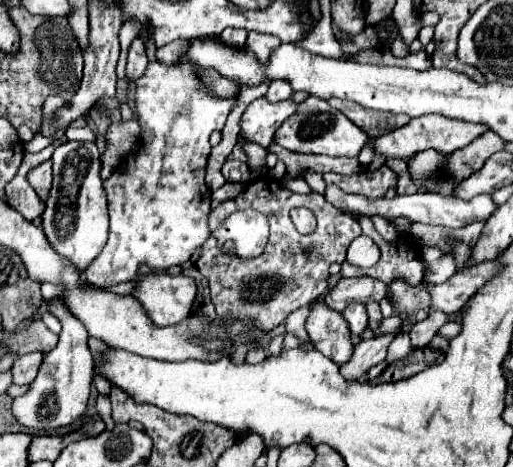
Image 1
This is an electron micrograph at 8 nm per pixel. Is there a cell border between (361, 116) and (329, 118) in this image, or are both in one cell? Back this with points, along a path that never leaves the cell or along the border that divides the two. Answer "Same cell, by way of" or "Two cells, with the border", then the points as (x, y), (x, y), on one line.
Two cells, with the border (327, 100), (331, 107), (341, 111), (357, 127), (365, 131), (371, 139)

